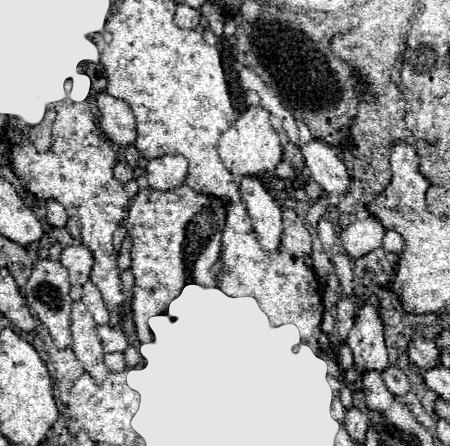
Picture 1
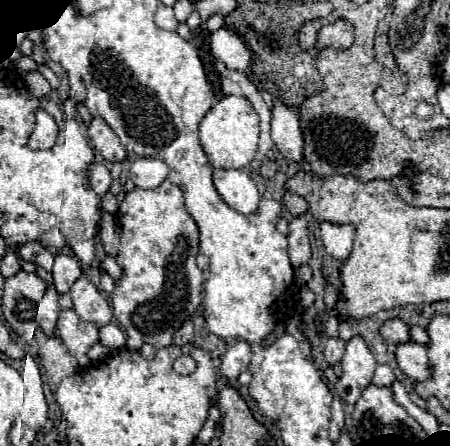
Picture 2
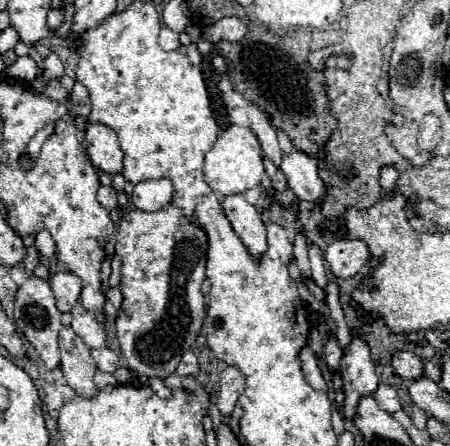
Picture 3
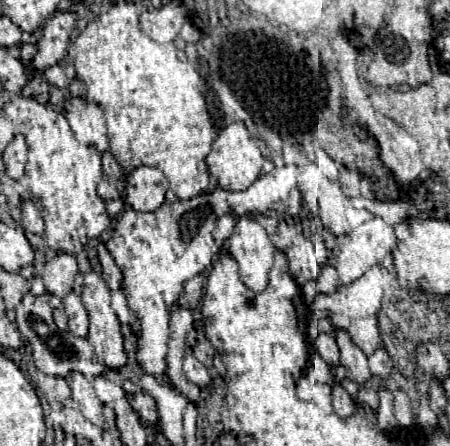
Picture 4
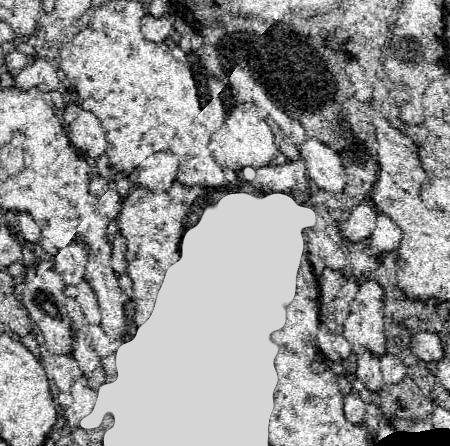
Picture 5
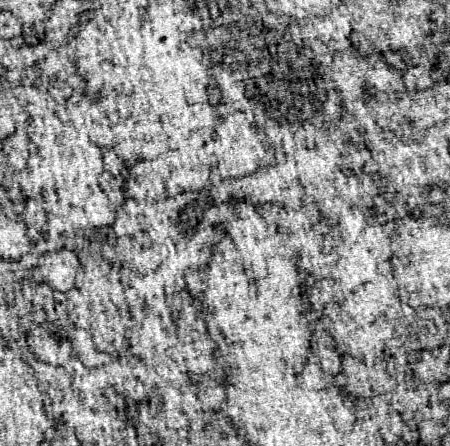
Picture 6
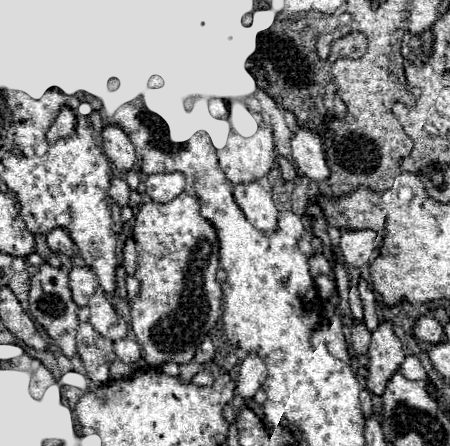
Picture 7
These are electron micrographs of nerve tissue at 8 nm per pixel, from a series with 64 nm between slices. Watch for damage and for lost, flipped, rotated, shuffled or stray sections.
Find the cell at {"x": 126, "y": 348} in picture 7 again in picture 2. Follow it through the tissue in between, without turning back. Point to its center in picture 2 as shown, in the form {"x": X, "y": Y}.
{"x": 113, "y": 337}

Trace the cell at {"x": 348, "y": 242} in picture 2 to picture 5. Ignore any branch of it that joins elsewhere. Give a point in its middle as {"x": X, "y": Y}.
{"x": 360, "y": 227}

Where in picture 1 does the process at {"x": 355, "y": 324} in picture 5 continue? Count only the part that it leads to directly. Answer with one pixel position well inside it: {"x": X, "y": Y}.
{"x": 366, "y": 339}

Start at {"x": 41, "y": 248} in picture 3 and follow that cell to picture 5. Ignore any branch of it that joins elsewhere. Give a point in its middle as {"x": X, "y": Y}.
{"x": 32, "y": 231}

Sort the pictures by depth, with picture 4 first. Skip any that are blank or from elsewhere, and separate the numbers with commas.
4, 6, 5, 1, 3, 7, 2

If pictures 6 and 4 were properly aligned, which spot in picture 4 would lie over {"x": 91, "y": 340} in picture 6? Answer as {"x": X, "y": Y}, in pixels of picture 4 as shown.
{"x": 90, "y": 349}

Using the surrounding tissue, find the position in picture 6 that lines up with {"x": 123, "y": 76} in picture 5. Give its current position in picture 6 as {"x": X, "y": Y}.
{"x": 132, "y": 68}

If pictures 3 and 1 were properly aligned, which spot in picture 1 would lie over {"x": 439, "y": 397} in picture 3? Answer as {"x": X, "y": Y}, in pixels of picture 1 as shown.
{"x": 447, "y": 383}

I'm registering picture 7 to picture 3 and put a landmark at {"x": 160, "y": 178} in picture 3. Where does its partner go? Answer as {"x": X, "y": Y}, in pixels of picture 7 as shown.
{"x": 174, "y": 168}

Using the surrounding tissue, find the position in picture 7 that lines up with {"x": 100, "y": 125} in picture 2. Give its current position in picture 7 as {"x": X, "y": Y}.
{"x": 115, "y": 140}

